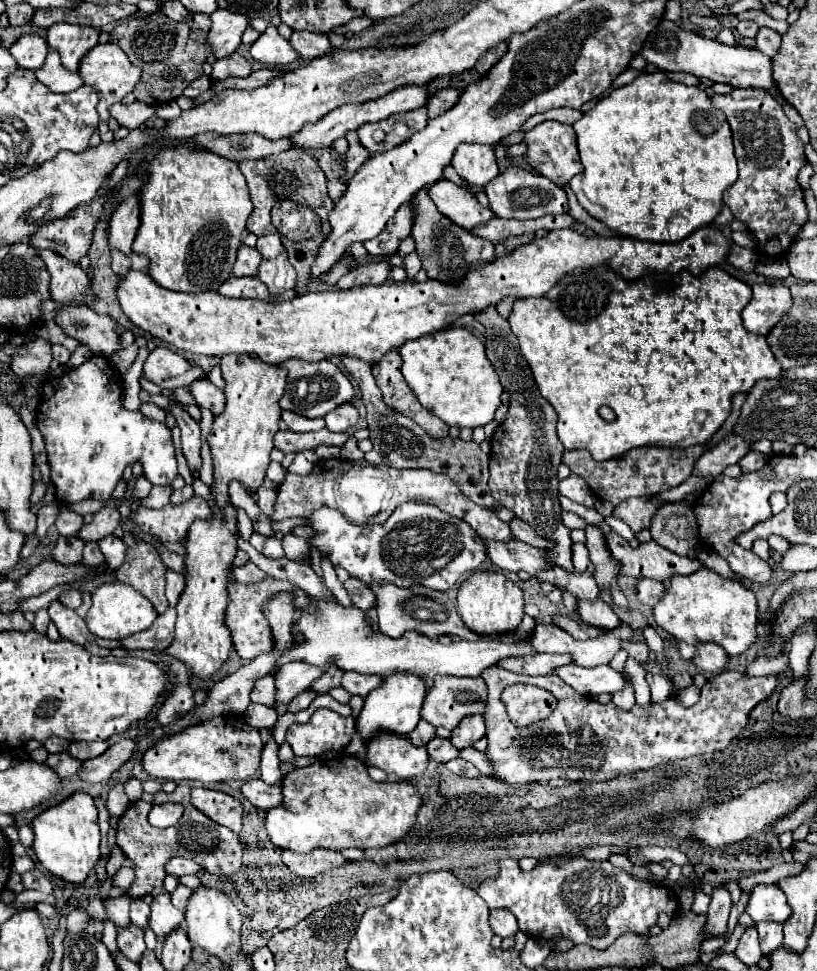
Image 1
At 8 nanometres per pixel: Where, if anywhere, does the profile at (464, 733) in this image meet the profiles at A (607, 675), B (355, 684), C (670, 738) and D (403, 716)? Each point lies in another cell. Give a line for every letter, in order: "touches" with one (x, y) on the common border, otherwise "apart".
A: apart
B: apart
C: touches (484, 724)
D: apart

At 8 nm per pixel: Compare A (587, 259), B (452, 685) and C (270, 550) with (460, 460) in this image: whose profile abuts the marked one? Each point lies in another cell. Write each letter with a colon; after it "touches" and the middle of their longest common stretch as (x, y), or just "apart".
A: touches (357, 357)
B: apart
C: apart

